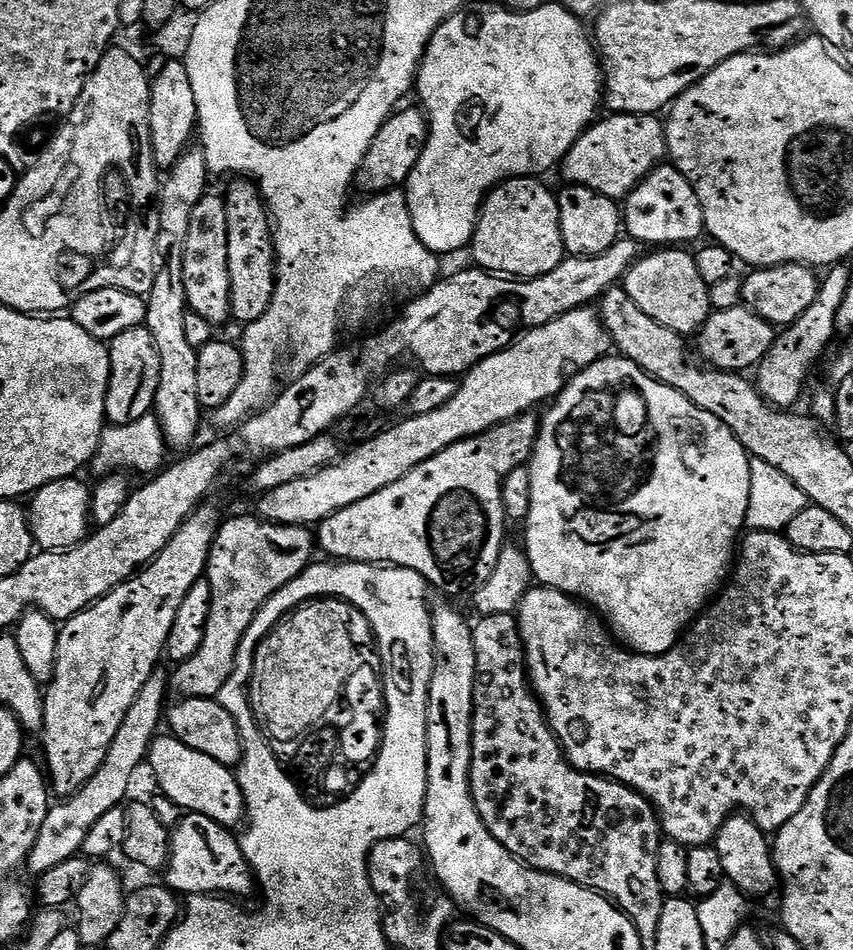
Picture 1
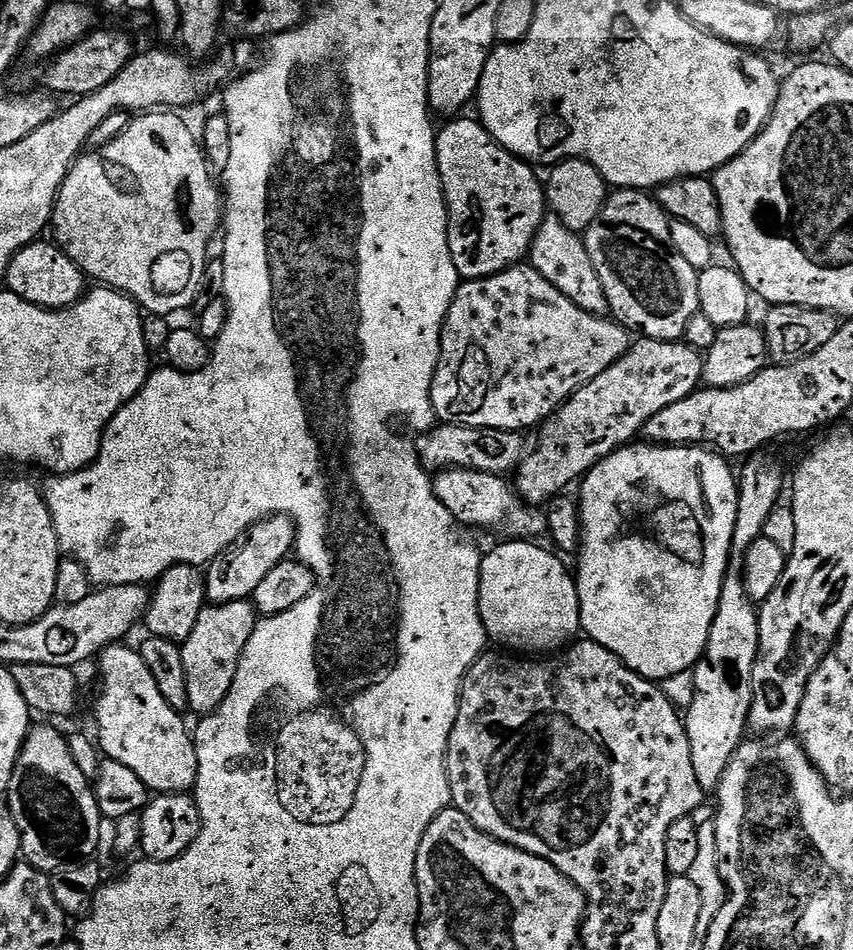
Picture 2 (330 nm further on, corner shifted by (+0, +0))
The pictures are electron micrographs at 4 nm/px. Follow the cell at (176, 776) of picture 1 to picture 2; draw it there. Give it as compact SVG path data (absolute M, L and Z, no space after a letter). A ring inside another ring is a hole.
M117 642L99 653L100 684L104 689L96 700L96 728L100 731L98 744L103 755L114 762L122 762L122 766L134 770L138 778L153 793L167 794L169 792L187 793L195 789L198 774L198 758L196 757L197 741L188 733L184 720L177 709L162 698L162 690L158 690L158 682L154 682L154 674L142 662L139 651L135 647L127 648L127 643Z

